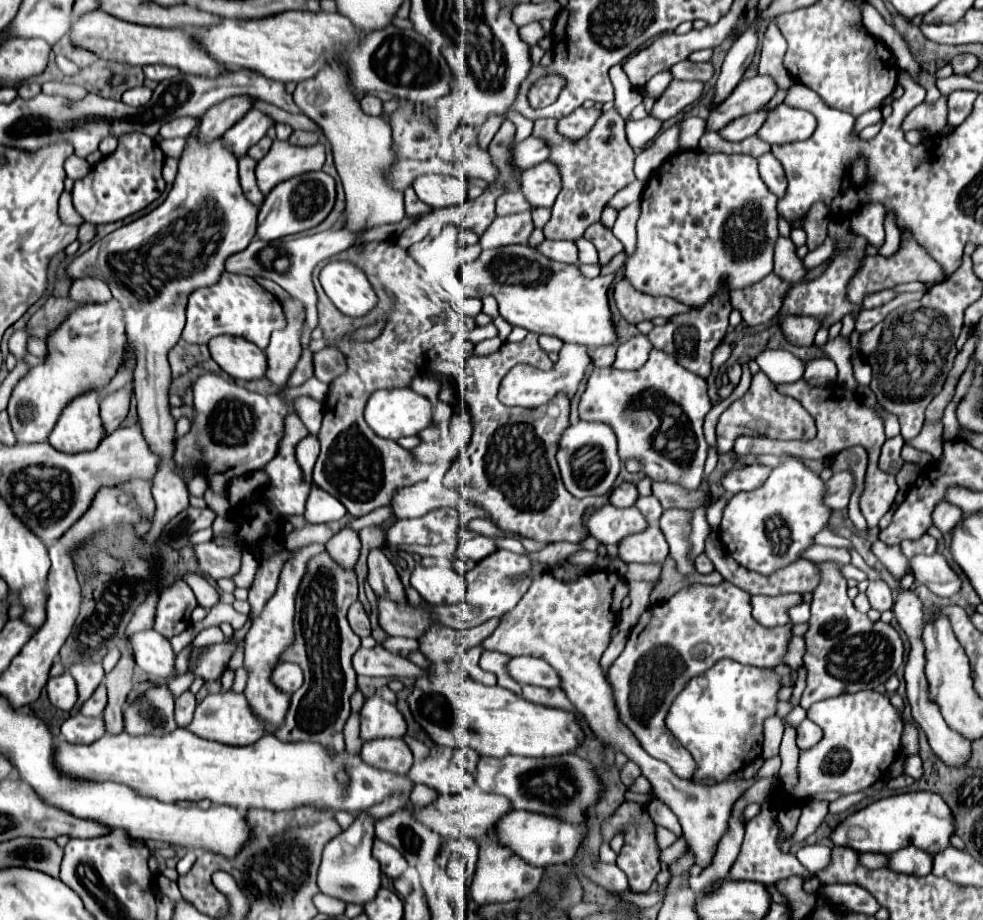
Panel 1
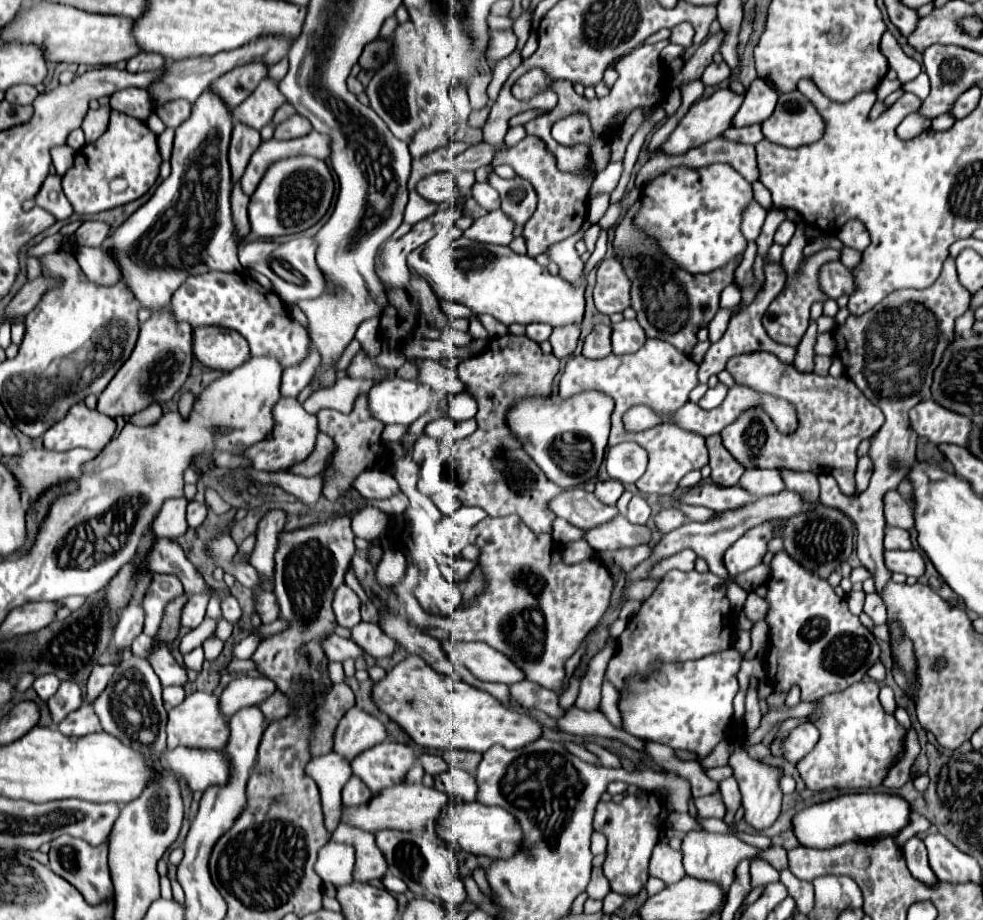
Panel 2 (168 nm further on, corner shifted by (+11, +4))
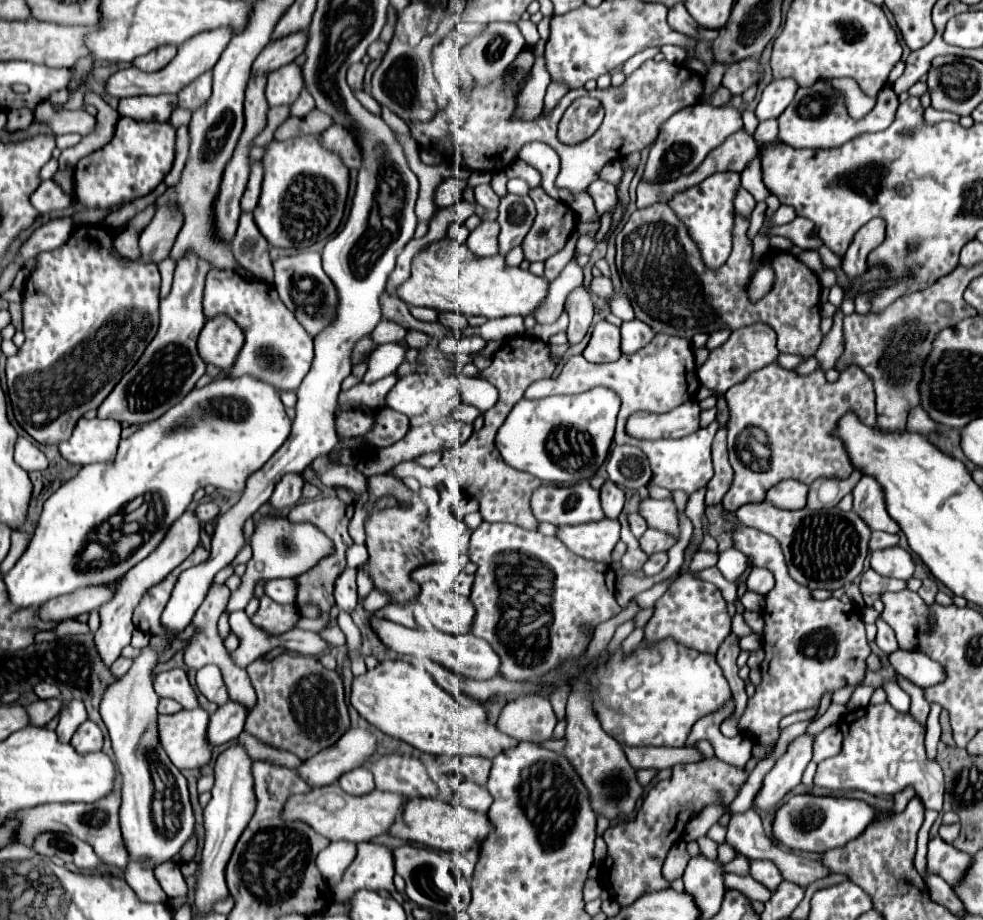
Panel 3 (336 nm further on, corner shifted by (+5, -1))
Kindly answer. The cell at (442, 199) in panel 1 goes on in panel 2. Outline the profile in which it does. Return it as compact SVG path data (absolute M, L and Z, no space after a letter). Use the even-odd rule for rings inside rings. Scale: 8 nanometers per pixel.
M434 172L424 176L418 184L416 190L422 198L442 204L442 202L450 202L456 194L456 178L450 172Z

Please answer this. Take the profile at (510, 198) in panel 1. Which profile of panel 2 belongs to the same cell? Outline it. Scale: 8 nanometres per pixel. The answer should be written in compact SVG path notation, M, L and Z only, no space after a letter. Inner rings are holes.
M476 182L476 184L472 186L472 196L474 196L474 200L476 200L484 210L498 210L498 208L500 208L500 196L498 196L498 192L496 192L492 186L488 186L486 182L484 182L484 184Z

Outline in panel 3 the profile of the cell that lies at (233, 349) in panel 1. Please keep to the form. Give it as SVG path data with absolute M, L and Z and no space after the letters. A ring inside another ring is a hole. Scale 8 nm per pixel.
M226 315L210 317L198 337L200 357L206 363L228 369L242 349L242 339L242 329L232 319L226 319Z

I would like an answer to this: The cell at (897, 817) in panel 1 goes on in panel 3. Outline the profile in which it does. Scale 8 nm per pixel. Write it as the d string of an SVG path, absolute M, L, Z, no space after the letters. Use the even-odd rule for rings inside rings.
M802 793L790 797L780 805L772 817L772 835L776 841L786 845L792 851L818 851L824 853L834 847L844 847L850 839L858 837L866 825L878 813L858 799L836 799L836 797L818 797L812 793Z

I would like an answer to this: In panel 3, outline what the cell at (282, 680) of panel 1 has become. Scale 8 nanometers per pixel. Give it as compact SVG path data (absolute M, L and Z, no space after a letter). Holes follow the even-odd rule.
M228 701L226 705L218 707L214 715L210 715L210 725L206 729L206 741L212 747L218 747L232 739L238 739L238 735L244 729L244 721L246 721L246 711L242 711L238 703Z

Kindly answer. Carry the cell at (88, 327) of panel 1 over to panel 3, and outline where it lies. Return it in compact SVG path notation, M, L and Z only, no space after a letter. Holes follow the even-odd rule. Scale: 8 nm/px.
M76 225L74 231L70 233L68 241L62 247L36 255L36 269L26 279L24 297L22 297L22 321L24 321L26 341L18 349L18 353L8 357L8 361L6 361L6 379L8 379L6 383L8 383L8 397L10 397L10 403L12 403L14 417L16 417L18 425L30 437L34 437L42 445L58 445L58 443L66 441L72 435L72 429L76 427L76 421L86 411L92 411L92 409L100 407L100 403L112 393L116 383L136 365L136 361L140 359L140 355L144 353L144 349L148 347L148 343L154 339L154 335L158 331L158 323L160 323L160 313L158 313L158 303L160 303L160 271L158 271L156 265L126 261L116 251L116 247L114 247L114 235L116 235L116 229L110 229L110 227L102 227L102 225Z

